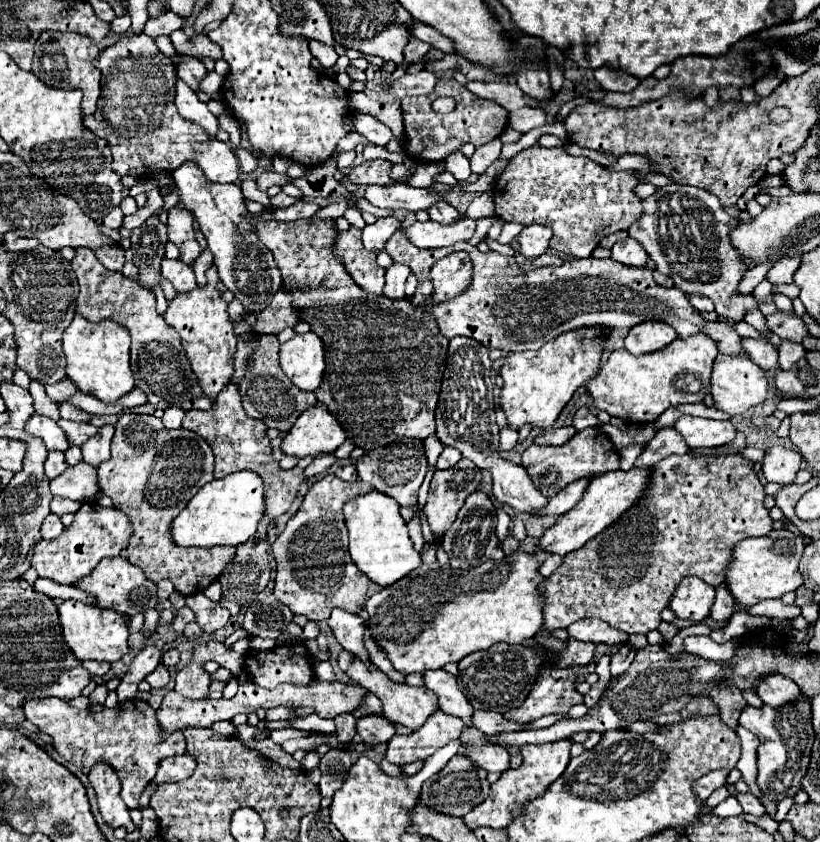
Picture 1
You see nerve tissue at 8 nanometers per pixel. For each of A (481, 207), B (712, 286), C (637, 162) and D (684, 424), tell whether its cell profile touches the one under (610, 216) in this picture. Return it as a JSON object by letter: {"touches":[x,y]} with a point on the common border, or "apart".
{"A":{"touches":[494,205]},"B":{"touches":[637,218]},"C":{"touches":[619,171]},"D":"apart"}

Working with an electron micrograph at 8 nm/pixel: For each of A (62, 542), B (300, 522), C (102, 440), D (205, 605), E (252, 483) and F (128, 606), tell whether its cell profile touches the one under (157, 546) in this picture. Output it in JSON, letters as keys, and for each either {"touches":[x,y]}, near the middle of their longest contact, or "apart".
{"A":{"touches":[130,522]},"B":"apart","C":{"touches":[109,448]},"D":{"touches":[194,592]},"E":{"touches":[180,512]},"F":{"touches":[142,570]}}

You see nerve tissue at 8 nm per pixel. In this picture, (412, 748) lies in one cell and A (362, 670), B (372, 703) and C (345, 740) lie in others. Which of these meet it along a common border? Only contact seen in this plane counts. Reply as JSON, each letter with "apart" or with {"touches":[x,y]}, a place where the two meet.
{"A":{"touches":[426,720]},"B":"apart","C":"apart"}

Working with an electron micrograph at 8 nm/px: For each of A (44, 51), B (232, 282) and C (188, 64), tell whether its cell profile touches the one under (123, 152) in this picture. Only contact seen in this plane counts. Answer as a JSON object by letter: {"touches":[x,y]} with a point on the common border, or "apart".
{"A":{"touches":[100,84]},"B":{"touches":[203,174]},"C":{"touches":[174,66]}}

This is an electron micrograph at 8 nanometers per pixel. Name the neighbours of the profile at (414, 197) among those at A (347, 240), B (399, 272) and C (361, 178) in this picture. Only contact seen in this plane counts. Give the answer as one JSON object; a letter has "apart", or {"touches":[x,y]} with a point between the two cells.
{"A":"apart","B":"apart","C":{"touches":[380,185]}}

